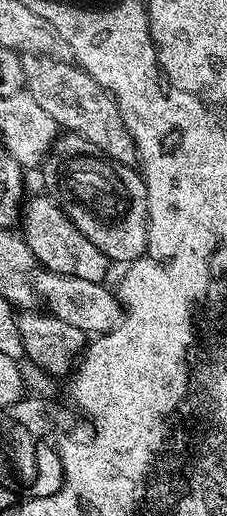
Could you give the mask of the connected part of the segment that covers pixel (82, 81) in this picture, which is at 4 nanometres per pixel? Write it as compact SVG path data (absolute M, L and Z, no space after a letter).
M24 54L21 61L26 93L31 94L33 100L37 100L37 104L49 112L49 116L53 116L60 128L84 138L91 145L88 147L94 148L100 155L115 162L134 163L136 143L121 120L115 97L101 88L93 76L86 74L82 66L69 60L38 54Z

